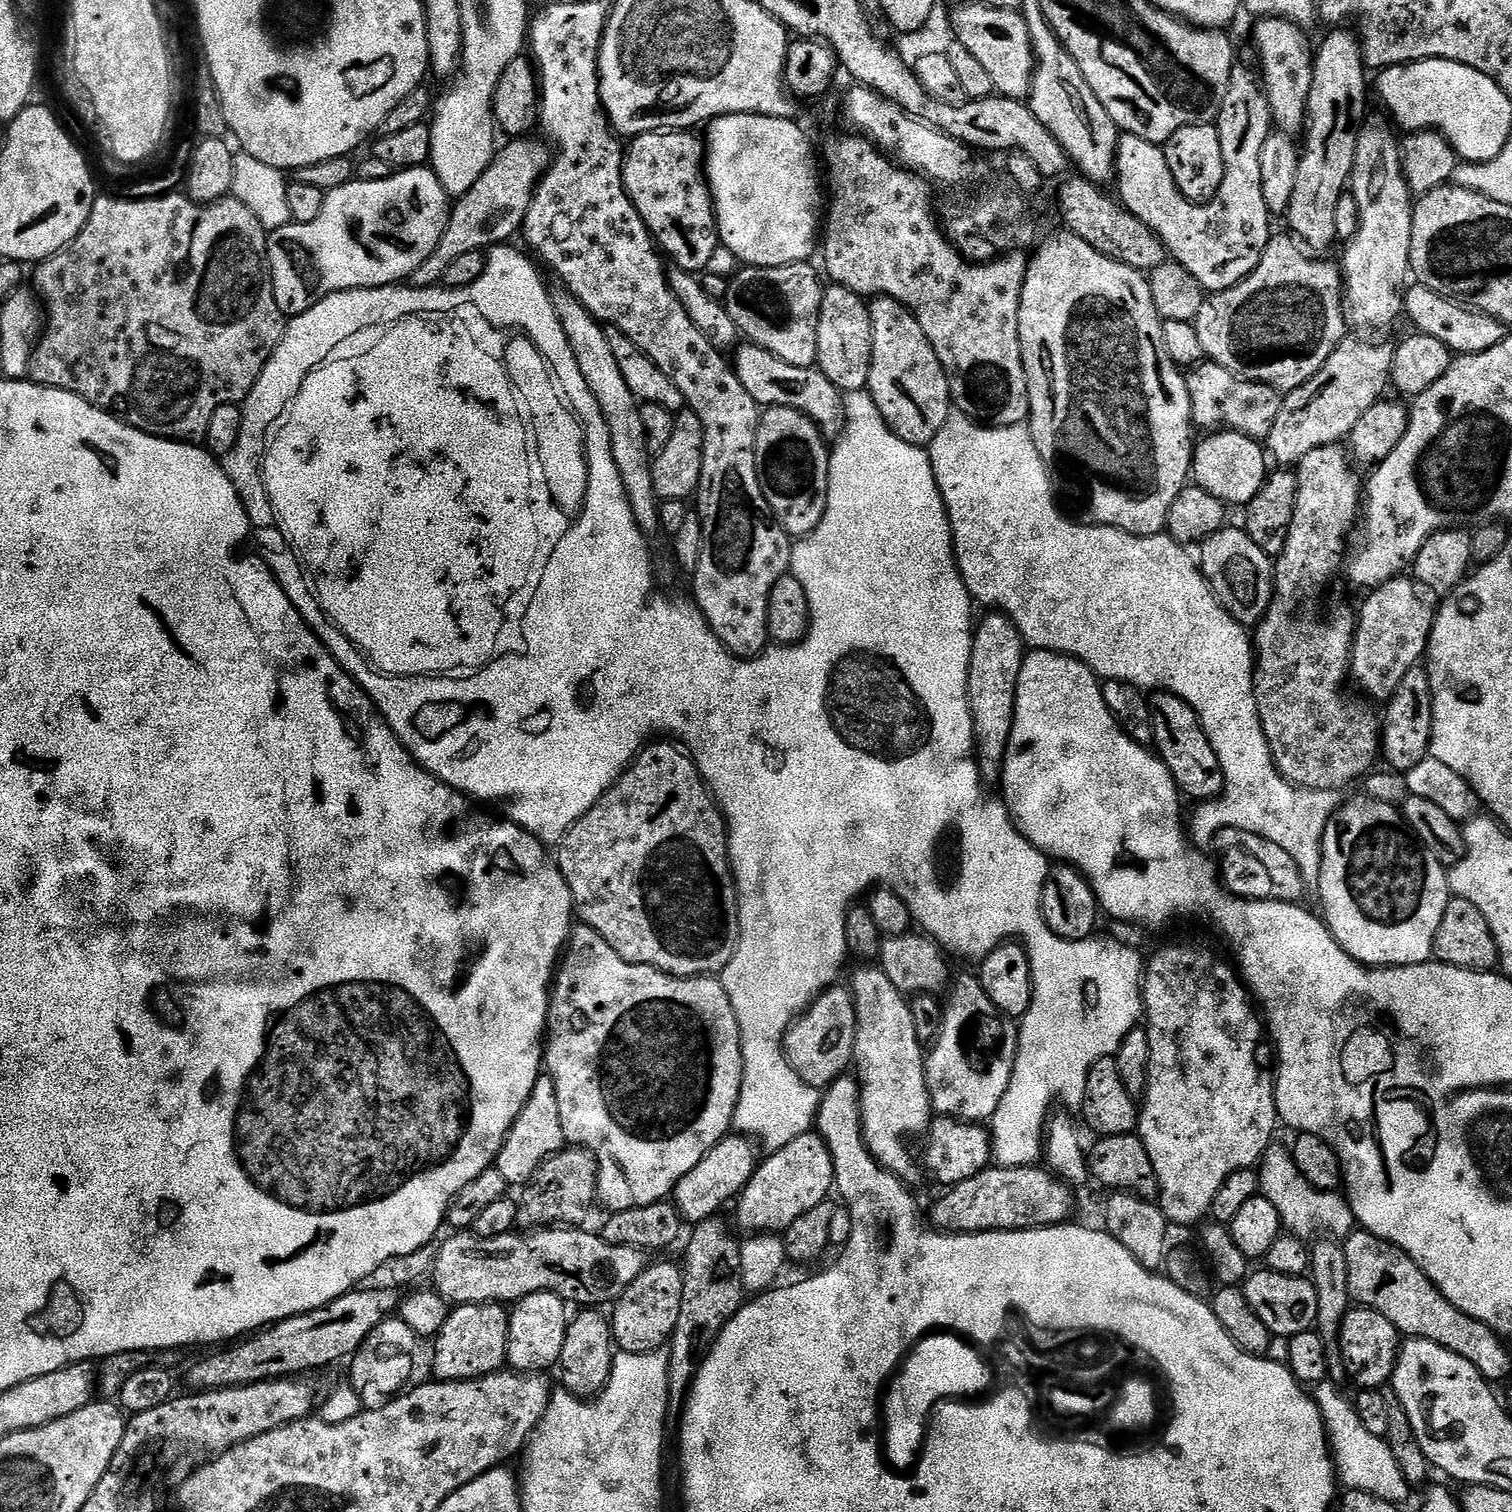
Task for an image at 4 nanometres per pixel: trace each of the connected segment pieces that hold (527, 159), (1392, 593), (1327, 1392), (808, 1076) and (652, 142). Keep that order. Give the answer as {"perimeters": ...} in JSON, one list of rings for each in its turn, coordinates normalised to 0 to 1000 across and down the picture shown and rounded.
{"perimeters":[[[[339,91],[336,96],[331,97],[325,104],[324,110],[316,118],[316,120],[308,126],[308,128],[301,133],[296,144],[296,149],[291,158],[291,162],[274,179],[271,183],[273,190],[287,190],[293,186],[295,179],[306,168],[320,167],[326,163],[333,162],[339,155],[343,154],[347,150],[347,145],[351,139],[352,128],[354,122],[360,118],[366,101],[359,92]]],[[[927,380],[903,394],[905,395],[897,410],[893,447],[896,452],[897,450],[897,454],[900,455],[899,457],[908,464],[920,463],[922,456],[925,456],[927,452],[927,448],[930,448],[930,445],[942,436],[948,405],[939,397],[938,391],[940,390],[936,383]]],[[[882,914],[870,916],[869,925],[878,944],[878,954],[881,956],[881,964],[884,966],[885,979],[890,985],[896,987],[908,987],[911,991],[926,996],[931,989],[933,981],[927,972],[917,952],[906,948],[897,935],[897,929],[886,921]]],[[[551,652],[543,656],[519,686],[519,696],[524,707],[536,720],[547,720],[564,706],[566,700],[566,663],[563,655],[556,653]]],[[[437,86],[425,87],[424,90],[420,91],[415,96],[413,101],[413,122],[418,136],[427,147],[429,153],[431,153],[437,167],[446,177],[463,181],[468,178],[472,165],[475,165],[478,162],[476,150],[474,149],[474,135],[471,132],[471,126],[468,125],[467,95],[464,91],[462,93],[460,89],[458,86]]]]}

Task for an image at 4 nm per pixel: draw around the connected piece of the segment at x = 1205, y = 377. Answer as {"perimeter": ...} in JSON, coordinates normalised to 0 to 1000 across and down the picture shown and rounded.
{"perimeter":[[[801,239],[792,241],[785,247],[784,251],[787,258],[788,280],[792,284],[797,283],[796,285],[801,287],[810,283],[813,286],[821,286],[833,292],[835,292],[840,284],[843,284],[848,264],[848,260],[844,257],[831,251],[823,251],[811,245],[811,242]]]}

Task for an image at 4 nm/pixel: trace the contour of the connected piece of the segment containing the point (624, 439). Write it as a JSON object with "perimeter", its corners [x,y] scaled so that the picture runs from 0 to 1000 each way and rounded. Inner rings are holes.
{"perimeter":[[[366,190],[364,194],[365,202],[377,226],[377,231],[380,231],[382,245],[385,245],[385,250],[388,250],[388,255],[390,255],[390,261],[393,261],[396,271],[403,284],[403,298],[406,300],[406,306],[409,308],[409,313],[413,319],[421,345],[426,353],[433,353],[437,349],[437,331],[434,330],[433,324],[433,300],[429,297],[427,284],[425,282],[424,265],[421,264],[417,255],[414,255],[414,250],[409,243],[409,237],[406,237],[406,231],[403,231],[403,224],[400,215],[393,211],[390,205],[388,205],[388,202],[385,202],[385,200],[382,200],[382,197],[380,197],[375,190]]]}

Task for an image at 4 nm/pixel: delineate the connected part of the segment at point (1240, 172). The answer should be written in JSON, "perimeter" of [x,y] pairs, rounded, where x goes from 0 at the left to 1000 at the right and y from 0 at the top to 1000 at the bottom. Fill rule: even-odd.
{"perimeter":[[[820,44],[815,44],[815,51],[813,52],[813,57],[811,65],[807,71],[807,76],[804,77],[803,81],[807,87],[808,93],[808,99],[810,100],[810,120],[806,126],[806,128],[799,135],[788,135],[784,130],[779,126],[779,123],[776,120],[776,115],[774,115],[772,108],[770,104],[770,99],[768,96],[761,95],[752,90],[747,90],[745,89],[740,91],[738,96],[738,115],[737,117],[737,121],[741,121],[741,130],[739,129],[740,134],[743,136],[747,140],[753,144],[766,156],[768,160],[772,165],[772,169],[774,170],[777,174],[784,176],[784,179],[787,179],[787,181],[790,181],[790,184],[792,184],[792,189],[796,190],[797,194],[804,194],[805,193],[810,193],[813,192],[813,189],[819,189],[819,187],[821,187],[827,182],[832,176],[832,173],[835,173],[835,168],[839,162],[839,158],[843,155],[843,151],[841,151],[841,146],[843,146],[842,141],[839,140],[837,136],[837,131],[835,128],[835,97],[837,97],[839,90],[842,89],[843,83],[841,81],[841,73],[839,69],[839,63],[837,62],[835,54],[830,47],[828,48],[825,45],[820,45]]]}

